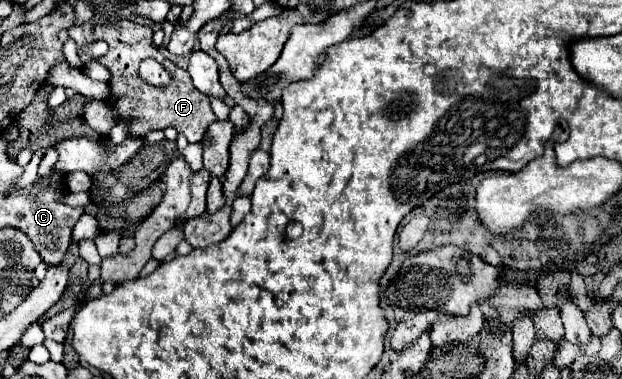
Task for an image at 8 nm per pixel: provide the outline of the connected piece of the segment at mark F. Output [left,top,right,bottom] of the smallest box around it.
[94,20,216,142]

